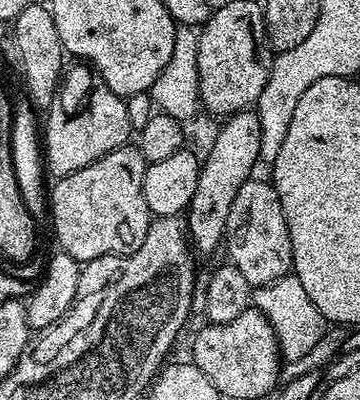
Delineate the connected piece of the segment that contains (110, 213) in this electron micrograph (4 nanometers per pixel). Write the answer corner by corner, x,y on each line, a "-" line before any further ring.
133,144
121,145
119,149
108,151
96,163
88,163
88,167
80,167
80,171
72,171
72,175
57,178
48,193
48,217
54,220
54,233
58,236
57,248
61,252
72,255
80,263
97,257
107,257
113,253
129,255
144,243
144,235
148,235
148,227
152,215
148,211
148,203
144,203
144,171
147,167
144,155

